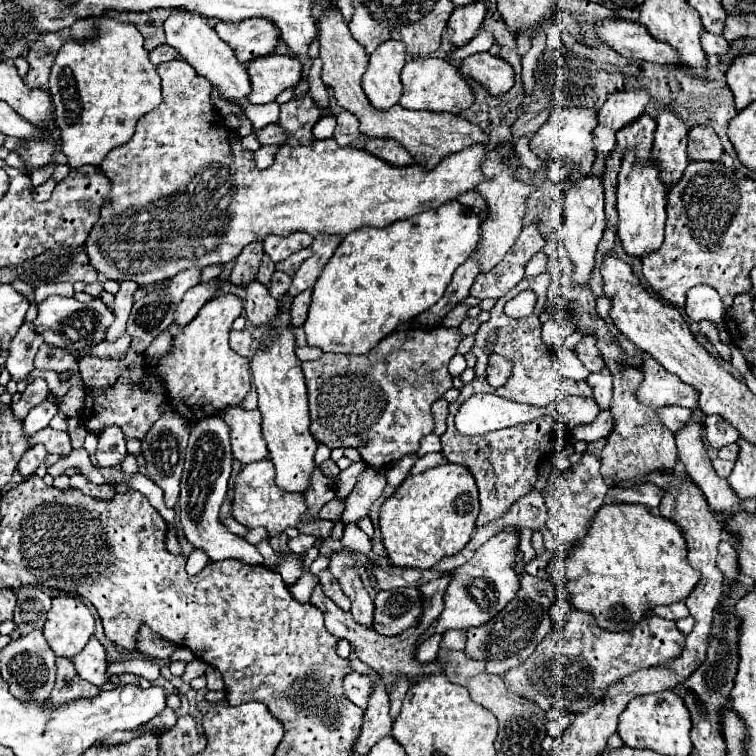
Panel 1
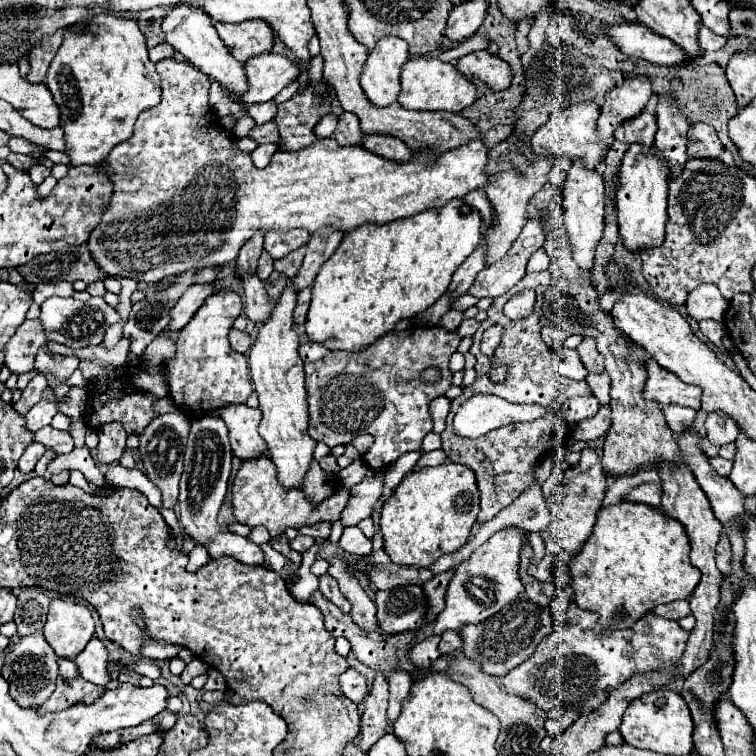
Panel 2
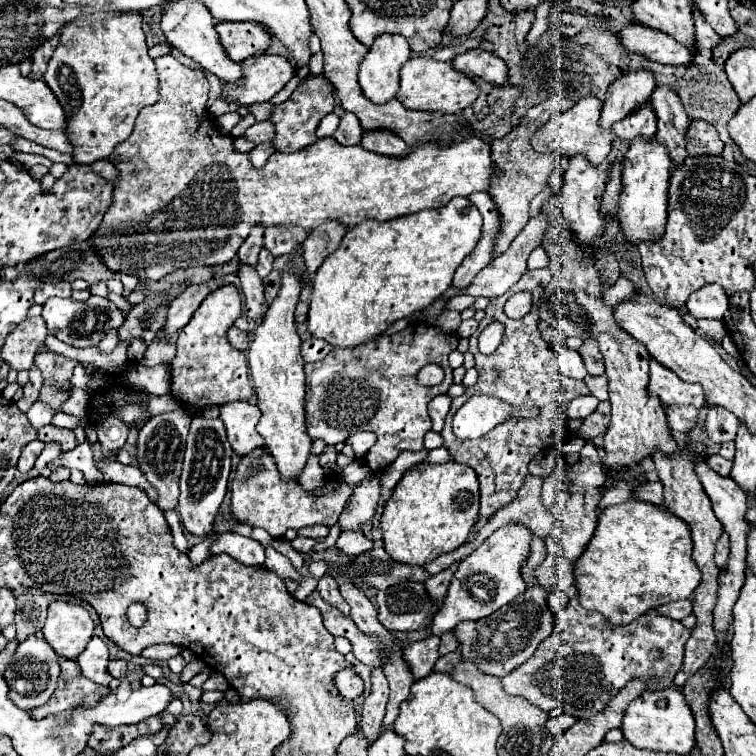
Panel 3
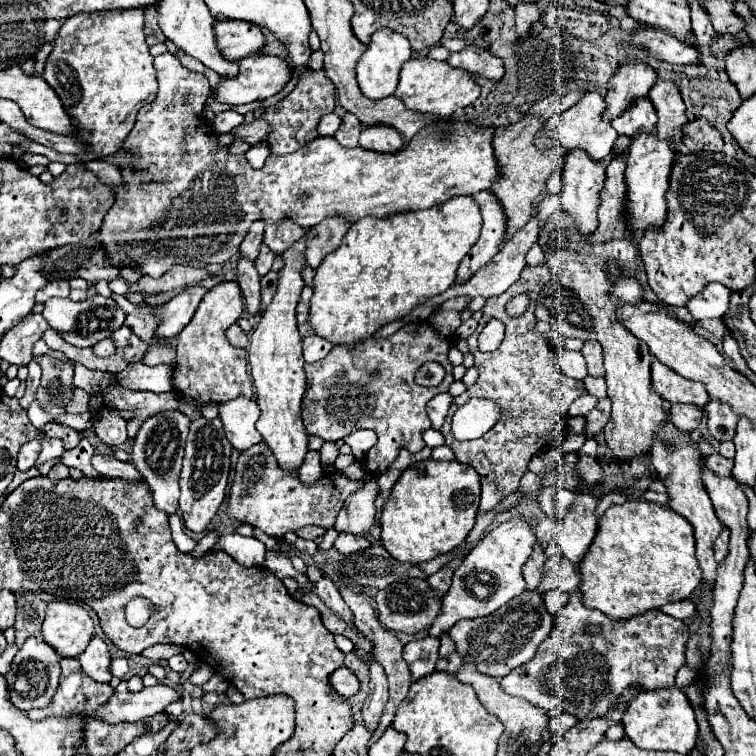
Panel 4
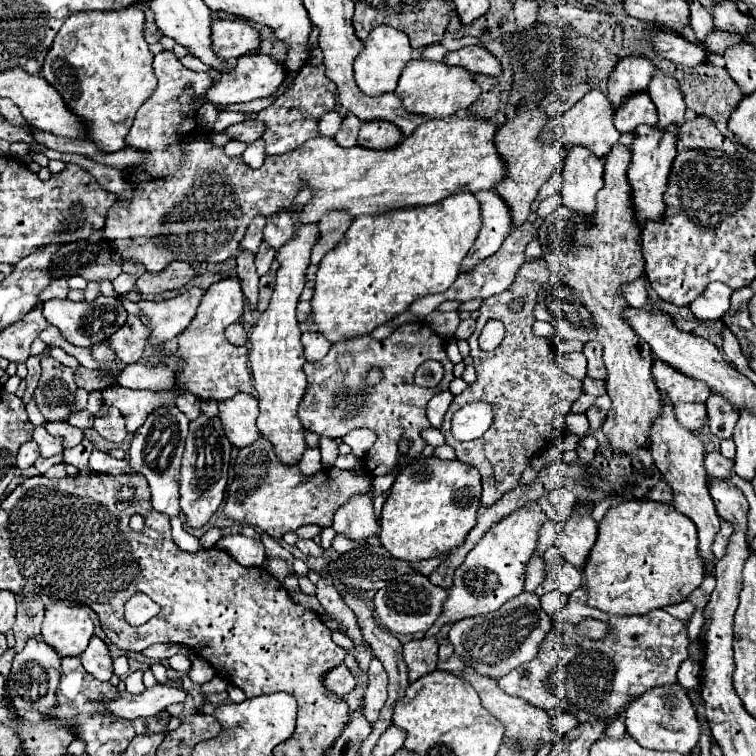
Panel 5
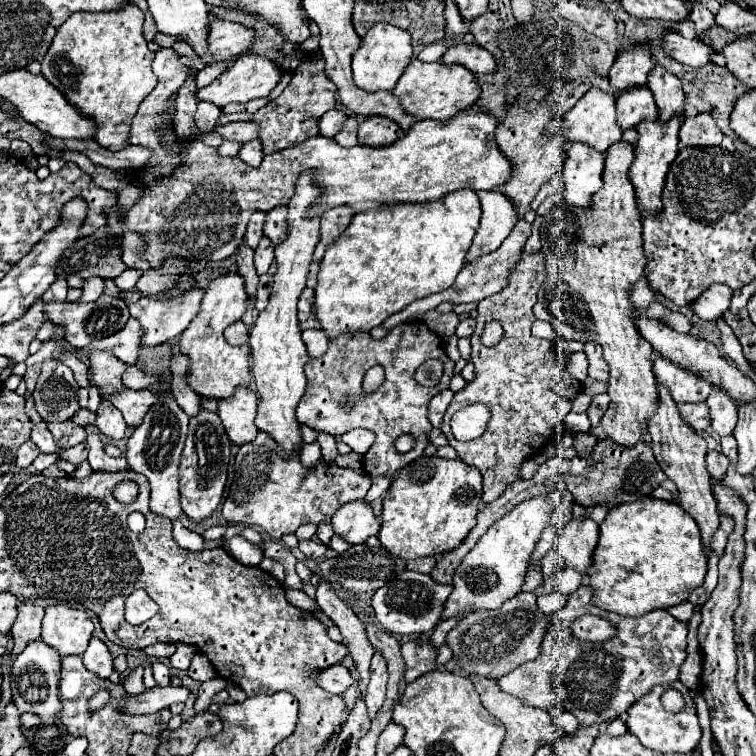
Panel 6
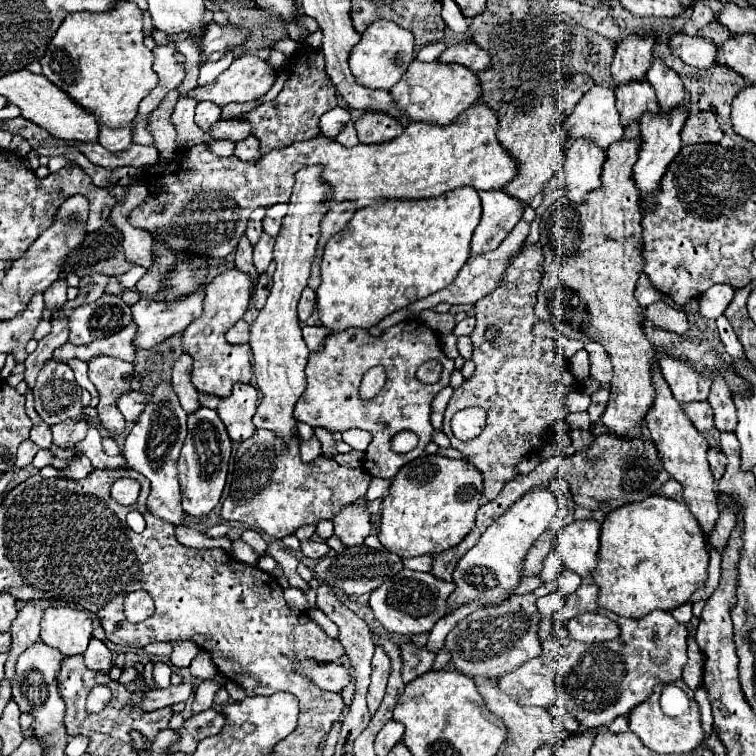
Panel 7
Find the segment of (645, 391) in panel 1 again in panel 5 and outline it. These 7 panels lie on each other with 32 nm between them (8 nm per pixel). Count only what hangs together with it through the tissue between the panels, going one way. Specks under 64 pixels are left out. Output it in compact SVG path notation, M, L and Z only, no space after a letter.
M654 360L652 364L652 378L660 392L664 392L670 402L706 402L710 396L710 390L704 382L692 380L688 376L682 376L668 364Z

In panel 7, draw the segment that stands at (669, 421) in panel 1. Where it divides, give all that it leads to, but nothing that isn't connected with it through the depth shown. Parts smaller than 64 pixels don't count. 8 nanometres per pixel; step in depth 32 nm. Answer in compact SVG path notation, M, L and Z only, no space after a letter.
M690 402L690 404L682 404L682 410L686 416L690 416L692 424L696 426L698 432L708 432L712 430L714 418L712 418L712 408L708 406L708 402Z

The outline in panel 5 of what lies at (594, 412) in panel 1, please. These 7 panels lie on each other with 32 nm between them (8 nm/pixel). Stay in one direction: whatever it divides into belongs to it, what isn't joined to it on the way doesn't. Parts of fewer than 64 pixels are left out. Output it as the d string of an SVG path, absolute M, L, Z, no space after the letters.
M582 394L570 408L570 412L574 414L586 414L586 410L596 402L596 396L590 396L590 394Z

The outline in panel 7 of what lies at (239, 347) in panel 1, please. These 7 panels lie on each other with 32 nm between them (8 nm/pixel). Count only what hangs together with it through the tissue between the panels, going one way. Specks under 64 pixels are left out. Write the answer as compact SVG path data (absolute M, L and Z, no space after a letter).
M238 320L228 332L226 332L226 340L232 344L244 344L250 338L250 326L244 320Z

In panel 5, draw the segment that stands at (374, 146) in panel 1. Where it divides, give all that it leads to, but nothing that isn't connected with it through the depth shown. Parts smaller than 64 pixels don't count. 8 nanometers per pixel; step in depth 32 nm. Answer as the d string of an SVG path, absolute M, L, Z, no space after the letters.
M382 120L364 122L358 136L358 144L372 150L390 150L396 144L400 144L400 140L402 140L402 132L396 130L394 124Z

